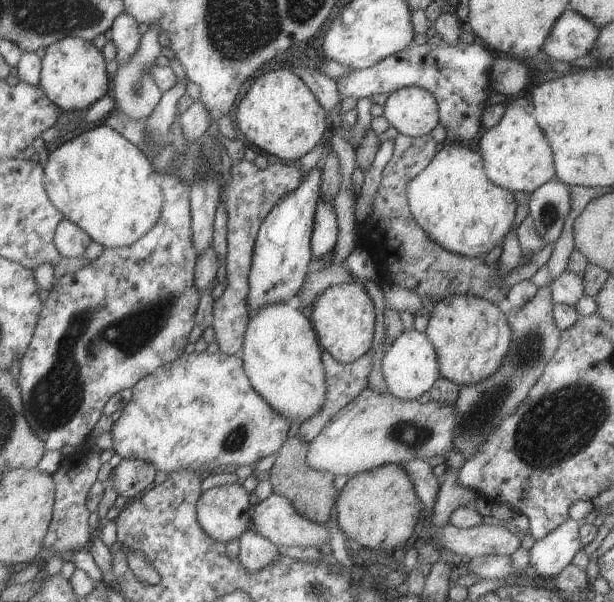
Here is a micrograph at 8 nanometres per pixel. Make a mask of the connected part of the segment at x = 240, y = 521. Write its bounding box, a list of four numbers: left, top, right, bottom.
[196,483,252,543]

